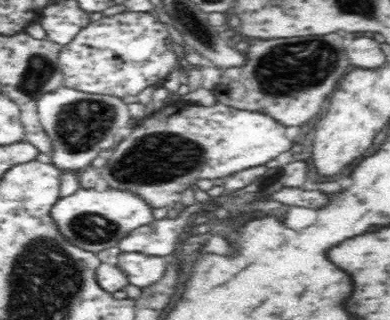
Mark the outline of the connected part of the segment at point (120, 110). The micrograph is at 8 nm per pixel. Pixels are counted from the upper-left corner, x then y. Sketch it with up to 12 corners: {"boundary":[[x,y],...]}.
{"boundary":[[59,87],[36,103],[48,160],[82,169],[111,149],[122,99]]}

